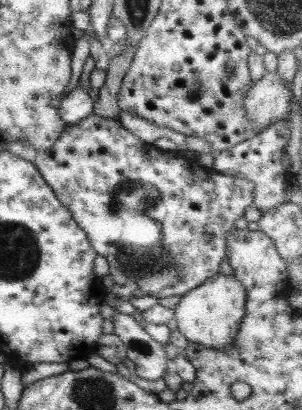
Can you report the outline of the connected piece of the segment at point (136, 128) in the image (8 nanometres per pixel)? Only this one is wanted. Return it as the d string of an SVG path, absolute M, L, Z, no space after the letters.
M123 110L118 112L116 119L123 129L130 131L144 144L152 144L155 139L166 137L173 141L177 146L181 147L181 145L183 145L184 147L184 135L177 133L176 131L169 130L168 127L156 126L150 121L137 117L135 114L124 112Z

